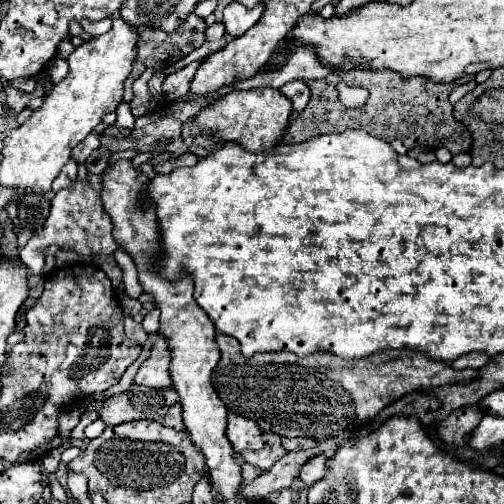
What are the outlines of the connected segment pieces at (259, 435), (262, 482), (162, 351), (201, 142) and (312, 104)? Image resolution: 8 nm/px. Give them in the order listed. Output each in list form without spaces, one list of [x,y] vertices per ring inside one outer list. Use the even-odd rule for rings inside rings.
[[[229,413],[229,425],[227,425],[227,437],[235,447],[235,453],[243,449],[261,449],[263,447],[263,431],[259,425],[243,417],[239,413]]]
[[[307,449],[307,451],[291,451],[281,461],[277,461],[269,471],[263,471],[257,479],[253,479],[249,485],[241,489],[241,495],[247,501],[261,501],[273,491],[291,487],[293,479],[299,475],[299,469],[303,463],[309,461],[309,457],[319,455],[321,449]]]
[[[155,343],[151,349],[151,355],[141,363],[137,375],[137,385],[153,387],[153,389],[169,389],[171,377],[169,377],[169,349],[167,343]]]
[[[271,87],[251,89],[251,91],[235,89],[227,95],[223,95],[221,99],[217,99],[215,103],[211,103],[211,107],[203,109],[199,115],[191,117],[183,125],[181,137],[187,143],[189,151],[195,155],[201,155],[201,157],[213,153],[215,149],[219,149],[219,145],[223,145],[227,141],[239,143],[239,145],[243,145],[243,149],[255,153],[259,149],[275,147],[281,141],[289,115],[291,115],[291,101]]]
[[[351,69],[345,75],[331,73],[323,79],[311,79],[307,81],[311,89],[311,99],[303,113],[287,127],[283,143],[301,143],[317,135],[341,133],[345,129],[365,129],[367,133],[387,143],[399,139],[407,149],[419,147],[435,151],[439,147],[447,147],[453,155],[467,153],[471,149],[473,137],[461,123],[453,119],[453,105],[449,103],[449,93],[461,83],[465,83],[465,77],[457,83],[453,81],[451,85],[435,85],[435,81],[423,81],[423,77],[411,77],[411,81],[403,81],[403,77],[399,77],[399,73],[391,73],[391,69]],[[341,81],[345,81],[349,87],[369,89],[367,103],[359,109],[345,107],[339,101],[337,91],[337,85]]]

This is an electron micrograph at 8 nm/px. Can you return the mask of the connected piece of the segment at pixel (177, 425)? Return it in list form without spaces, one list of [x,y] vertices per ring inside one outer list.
[[[179,403],[171,405],[171,409],[167,411],[167,415],[165,415],[165,419],[163,419],[163,425],[165,425],[165,427],[173,427],[173,429],[177,429],[177,431],[183,431],[183,429],[185,429],[183,419],[181,419],[181,405],[179,405]]]

